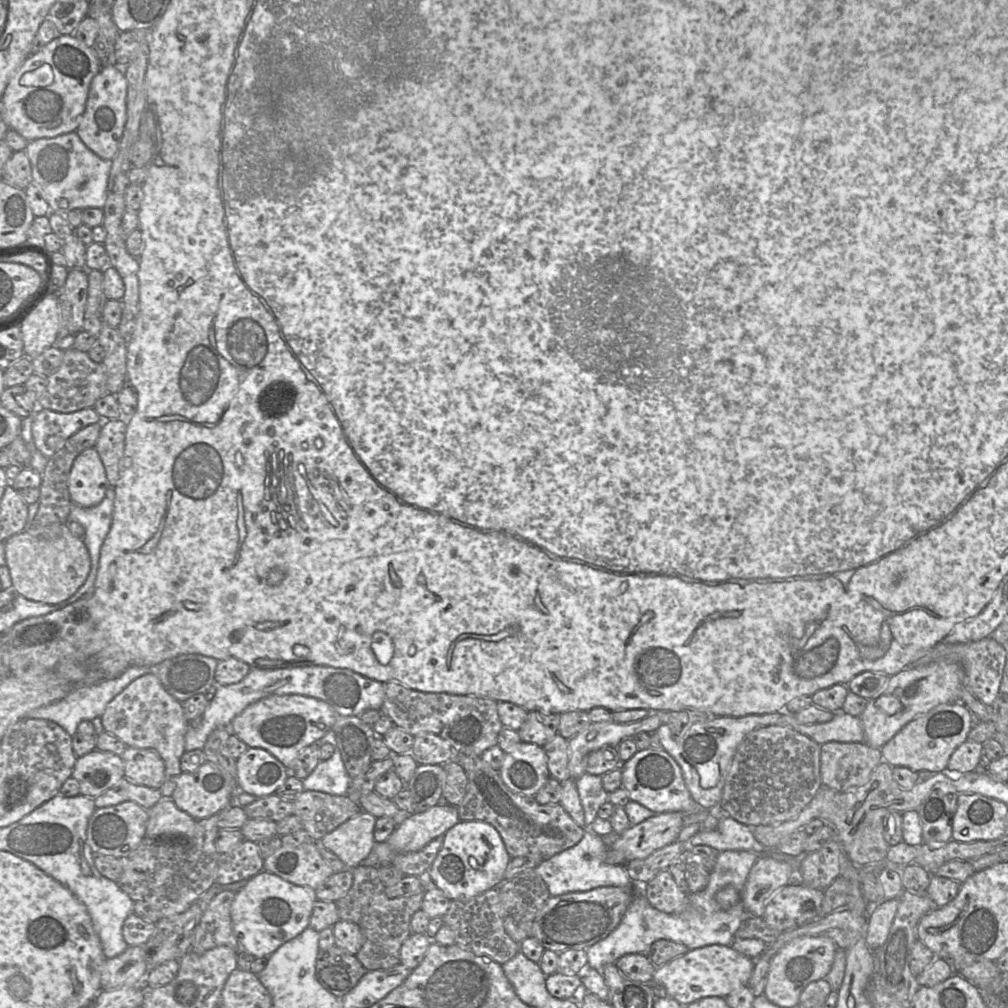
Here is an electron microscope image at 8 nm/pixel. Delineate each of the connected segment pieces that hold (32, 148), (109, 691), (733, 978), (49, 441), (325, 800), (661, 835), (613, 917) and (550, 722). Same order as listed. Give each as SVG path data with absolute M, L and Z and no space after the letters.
M74 132L52 138L28 141L24 150L30 160L32 179L49 205L45 215L66 214L88 207L103 209L112 161L103 160L91 151Z
M133 665L128 667L116 678L105 680L96 684L79 685L74 687L63 699L49 705L37 708L28 713L27 718L39 718L56 722L71 736L77 733L77 727L83 720L92 720L101 717L107 704L118 695L125 687L138 677L150 673L149 666Z
M708 945L691 949L686 954L657 967L651 983L664 986L666 995L683 1006L705 997L725 998L747 986L755 960L734 950L730 945Z
M93 407L73 413L37 408L33 414L32 436L36 448L49 459L65 446L72 435L98 422L102 423L102 417Z
M304 790L293 801L293 815L300 818L302 828L312 841L320 841L361 811L359 804L347 795L331 795L314 790Z
M664 812L636 825L630 825L621 834L602 836L607 848L620 852L629 862L644 859L654 851L673 843L683 828L683 813Z
M604 886L588 891L551 896L536 916L531 936L545 949L557 953L570 949L587 949L607 937L620 923L632 898L630 887Z
M529 711L523 725L517 731L521 742L543 747L558 734L560 714Z

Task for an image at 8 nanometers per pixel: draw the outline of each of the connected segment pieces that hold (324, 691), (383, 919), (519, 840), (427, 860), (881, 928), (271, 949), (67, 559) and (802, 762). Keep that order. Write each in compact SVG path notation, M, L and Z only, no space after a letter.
M306 665L283 668L252 667L249 673L237 683L219 685L209 701L199 727L188 727L185 735L185 751L202 749L211 732L220 727L229 727L232 720L248 705L271 695L300 694L320 699L341 716L358 716L367 709L379 710L382 707L384 683L365 677L347 668L323 665Z
M358 865L352 869L352 874L350 889L335 904L340 919L357 924L364 934L364 943L355 956L367 971L392 968L400 963L401 945L412 933L410 920L421 909L425 890L409 896L389 898L377 867Z
M455 753L453 760L464 770L468 783L466 794L456 807L461 821L491 824L500 834L511 858L540 856L546 860L577 844L585 829L558 804L539 804L533 796L511 791L502 781L500 771L485 763L480 756Z
M439 836L419 851L395 855L390 860L390 864L398 868L404 875L419 876L423 872L429 871L442 844L443 836Z
M898 899L885 900L871 906L865 936L865 942L871 950L875 950L886 941L897 907Z
M267 871L259 872L236 892L230 908L233 932L241 950L256 958L269 957L309 926L316 900L315 890L308 886L297 886Z
M55 523L43 528L26 528L5 542L5 560L16 595L45 604L58 604L72 596L85 582L91 567L88 549L83 539L77 538L66 523Z
M769 725L755 729L744 737L736 749L725 779L721 802L715 811L747 826L774 825L797 817L823 786L820 748L820 744L791 727Z

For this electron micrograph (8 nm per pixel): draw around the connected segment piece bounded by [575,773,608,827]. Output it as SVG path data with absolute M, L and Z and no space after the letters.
M584 773L575 780L575 785L583 807L585 825L589 827L597 817L599 807L608 801L608 792L603 788L600 775Z

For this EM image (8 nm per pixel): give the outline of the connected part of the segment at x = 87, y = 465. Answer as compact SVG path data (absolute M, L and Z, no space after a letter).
M95 447L81 452L73 462L69 476L69 493L73 504L81 507L98 505L109 485L103 462Z

